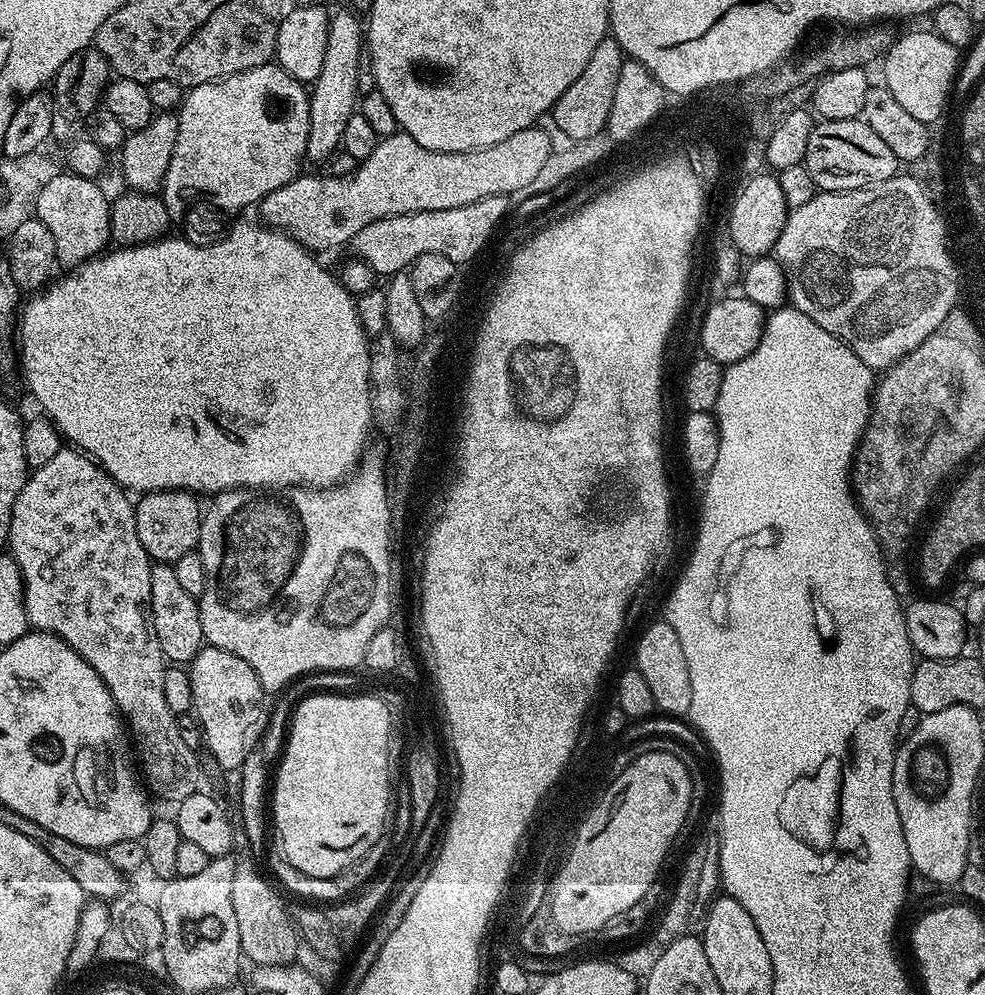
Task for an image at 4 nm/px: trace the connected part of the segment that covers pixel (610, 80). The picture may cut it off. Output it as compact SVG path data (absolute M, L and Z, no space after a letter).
M610 34L594 50L590 62L582 69L582 74L574 78L571 86L566 86L566 94L558 98L552 107L550 117L558 130L568 134L575 141L594 138L599 132L605 131L610 118L610 106L614 106L614 90L618 87L618 73L622 71L626 57L618 42Z

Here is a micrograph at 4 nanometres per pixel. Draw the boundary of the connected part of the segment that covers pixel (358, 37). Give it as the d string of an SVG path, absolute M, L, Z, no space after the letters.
M345 6L329 15L330 34L326 40L326 59L316 80L311 81L310 130L308 131L309 161L320 164L331 161L343 142L346 122L358 108L359 54L366 47L366 28L351 7Z

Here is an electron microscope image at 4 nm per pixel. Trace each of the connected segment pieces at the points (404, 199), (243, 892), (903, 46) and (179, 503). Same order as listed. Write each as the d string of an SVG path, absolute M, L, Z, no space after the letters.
M533 126L526 130L518 130L518 134L510 134L510 138L506 138L506 142L498 142L489 148L479 148L473 152L439 152L438 150L426 150L422 146L418 146L418 142L414 142L414 138L410 138L404 132L397 130L392 136L385 136L377 139L376 148L364 160L359 161L359 167L354 169L351 175L339 176L335 174L327 174L328 176L307 176L301 174L295 176L290 182L286 182L286 186L282 186L278 190L274 190L270 194L266 194L258 205L260 211L259 219L263 221L269 228L275 228L281 232L287 232L288 235L296 239L296 241L308 249L313 254L321 254L320 252L328 252L331 248L340 248L347 245L355 235L368 223L377 222L382 218L390 218L392 215L406 215L411 212L418 211L438 211L450 210L454 207L468 206L470 203L478 202L487 196L504 196L510 197L514 190L519 190L522 186L527 186L538 175L538 170L546 163L546 158L552 153L551 139L548 134L539 126Z
M239 845L233 851L232 857L235 862L235 878L230 896L238 923L243 957L256 966L293 965L297 958L297 948L302 942L290 918L287 904L282 902L277 892L255 871L253 860L256 854L248 845Z
M908 32L889 43L883 57L883 87L894 94L894 99L918 122L931 125L945 115L948 95L952 92L952 79L956 76L958 50L937 32Z
M162 490L145 492L135 501L138 542L142 542L149 561L173 565L182 554L199 545L202 504L196 500L199 499L190 492Z

